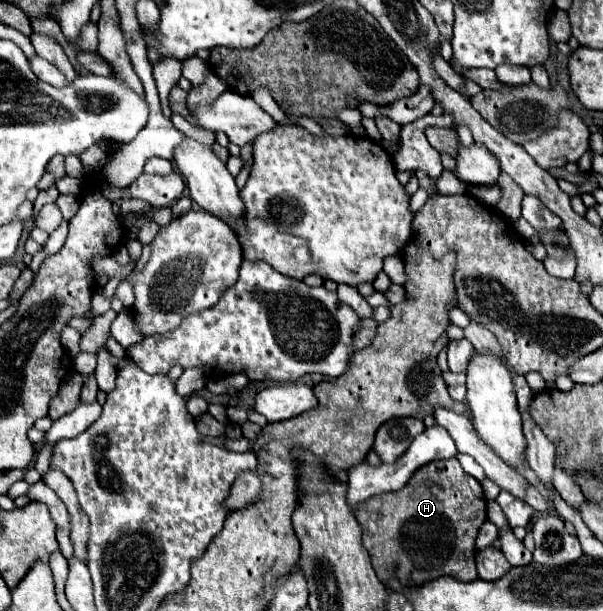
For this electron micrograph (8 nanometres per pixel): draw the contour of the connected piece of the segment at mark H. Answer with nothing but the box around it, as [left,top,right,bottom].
[355,457,487,585]

